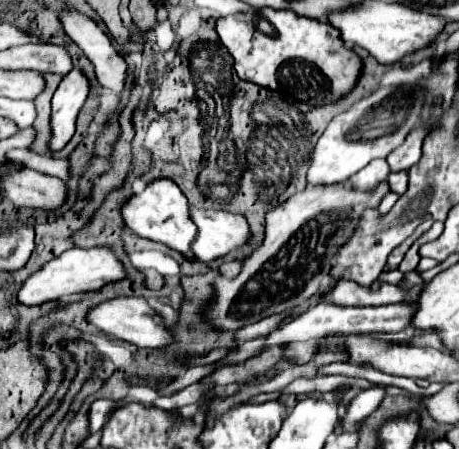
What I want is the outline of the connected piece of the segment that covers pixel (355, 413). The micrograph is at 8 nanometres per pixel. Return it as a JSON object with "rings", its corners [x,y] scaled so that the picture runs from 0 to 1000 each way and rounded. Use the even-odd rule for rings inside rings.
{"rings":[[[815,860],[815,864],[802,864],[802,869],[784,869],[767,886],[745,944],[776,944],[776,940],[784,940],[793,927],[802,927],[806,918],[815,918],[824,909],[832,886],[837,886],[837,860]]]}

